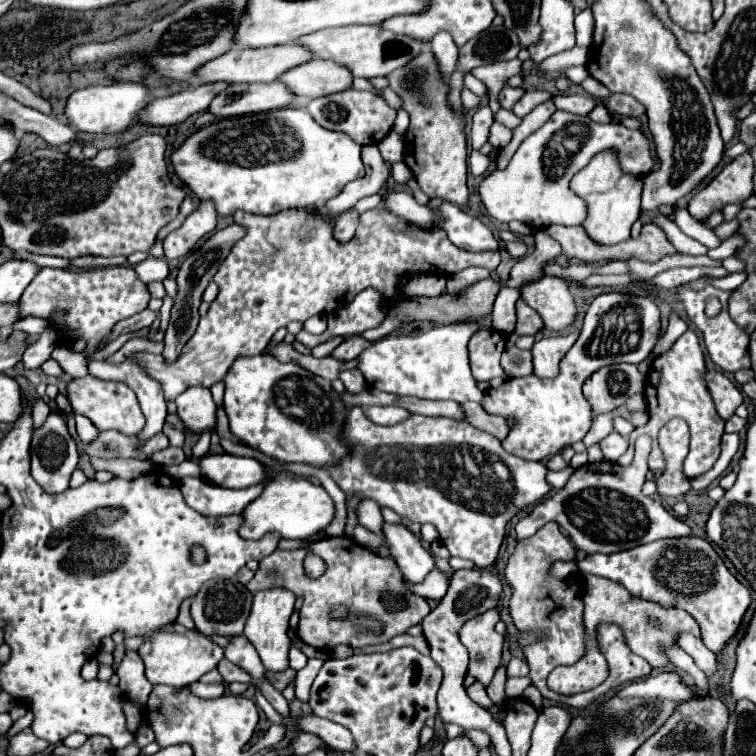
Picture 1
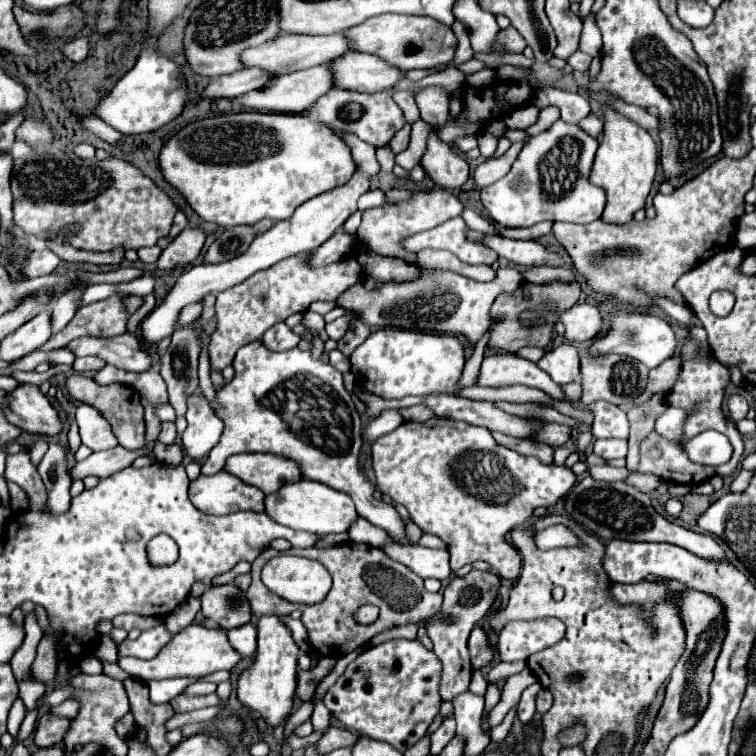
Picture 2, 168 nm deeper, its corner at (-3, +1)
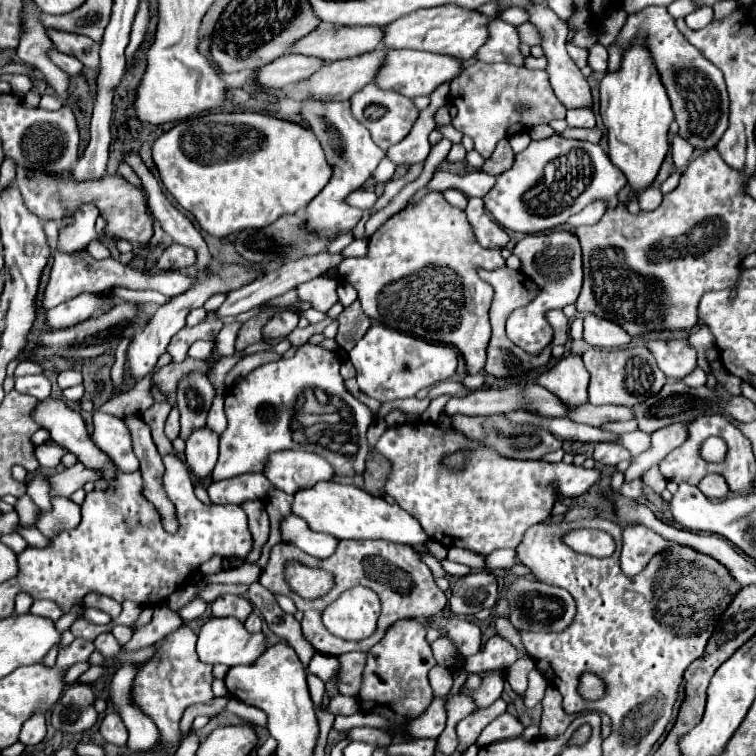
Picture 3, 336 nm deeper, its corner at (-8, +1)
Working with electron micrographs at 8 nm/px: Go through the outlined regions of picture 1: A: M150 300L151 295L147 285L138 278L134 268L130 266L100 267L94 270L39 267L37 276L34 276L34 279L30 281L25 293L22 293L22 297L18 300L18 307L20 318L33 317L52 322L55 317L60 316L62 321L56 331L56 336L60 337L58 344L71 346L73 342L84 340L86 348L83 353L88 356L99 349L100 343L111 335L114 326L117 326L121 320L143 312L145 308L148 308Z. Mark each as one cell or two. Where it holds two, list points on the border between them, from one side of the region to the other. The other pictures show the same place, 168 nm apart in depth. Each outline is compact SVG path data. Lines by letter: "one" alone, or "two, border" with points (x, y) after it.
A: one

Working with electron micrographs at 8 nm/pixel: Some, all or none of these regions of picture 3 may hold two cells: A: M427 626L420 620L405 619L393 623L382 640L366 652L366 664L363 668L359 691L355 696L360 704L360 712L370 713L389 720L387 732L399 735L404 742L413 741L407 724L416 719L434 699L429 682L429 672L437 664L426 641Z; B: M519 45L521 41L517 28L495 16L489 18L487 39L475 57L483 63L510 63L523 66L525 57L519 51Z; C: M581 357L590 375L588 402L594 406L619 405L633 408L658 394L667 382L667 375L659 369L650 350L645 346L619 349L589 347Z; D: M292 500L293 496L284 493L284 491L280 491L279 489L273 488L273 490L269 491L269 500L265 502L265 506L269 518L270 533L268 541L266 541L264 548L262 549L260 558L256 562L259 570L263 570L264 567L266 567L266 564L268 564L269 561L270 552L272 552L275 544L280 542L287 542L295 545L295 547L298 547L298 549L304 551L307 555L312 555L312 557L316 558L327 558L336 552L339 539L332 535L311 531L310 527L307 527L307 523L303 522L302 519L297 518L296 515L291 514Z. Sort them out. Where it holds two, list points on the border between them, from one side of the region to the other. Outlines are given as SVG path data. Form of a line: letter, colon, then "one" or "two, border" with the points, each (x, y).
A: one
B: one
C: one
D: two, border (290, 513), (280, 524), (283, 541)

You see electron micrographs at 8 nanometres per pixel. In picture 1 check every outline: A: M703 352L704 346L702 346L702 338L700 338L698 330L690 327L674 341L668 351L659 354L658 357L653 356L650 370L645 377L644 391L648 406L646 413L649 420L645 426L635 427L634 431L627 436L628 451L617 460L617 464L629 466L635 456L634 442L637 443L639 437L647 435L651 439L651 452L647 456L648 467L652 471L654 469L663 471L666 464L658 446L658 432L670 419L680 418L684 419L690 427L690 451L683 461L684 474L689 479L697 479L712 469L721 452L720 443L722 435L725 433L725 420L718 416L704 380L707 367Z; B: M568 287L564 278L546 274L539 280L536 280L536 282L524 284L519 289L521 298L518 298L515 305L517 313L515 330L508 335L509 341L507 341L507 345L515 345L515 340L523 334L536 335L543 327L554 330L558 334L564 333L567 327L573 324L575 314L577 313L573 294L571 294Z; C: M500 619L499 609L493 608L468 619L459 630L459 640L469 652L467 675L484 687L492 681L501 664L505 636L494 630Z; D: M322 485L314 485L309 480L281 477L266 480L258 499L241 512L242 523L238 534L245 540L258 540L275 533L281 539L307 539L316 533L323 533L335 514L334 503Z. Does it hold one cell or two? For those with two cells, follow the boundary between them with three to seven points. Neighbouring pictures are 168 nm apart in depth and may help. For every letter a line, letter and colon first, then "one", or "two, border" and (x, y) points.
A: one
B: two, border (521, 298), (535, 311), (544, 326)
C: one
D: one

